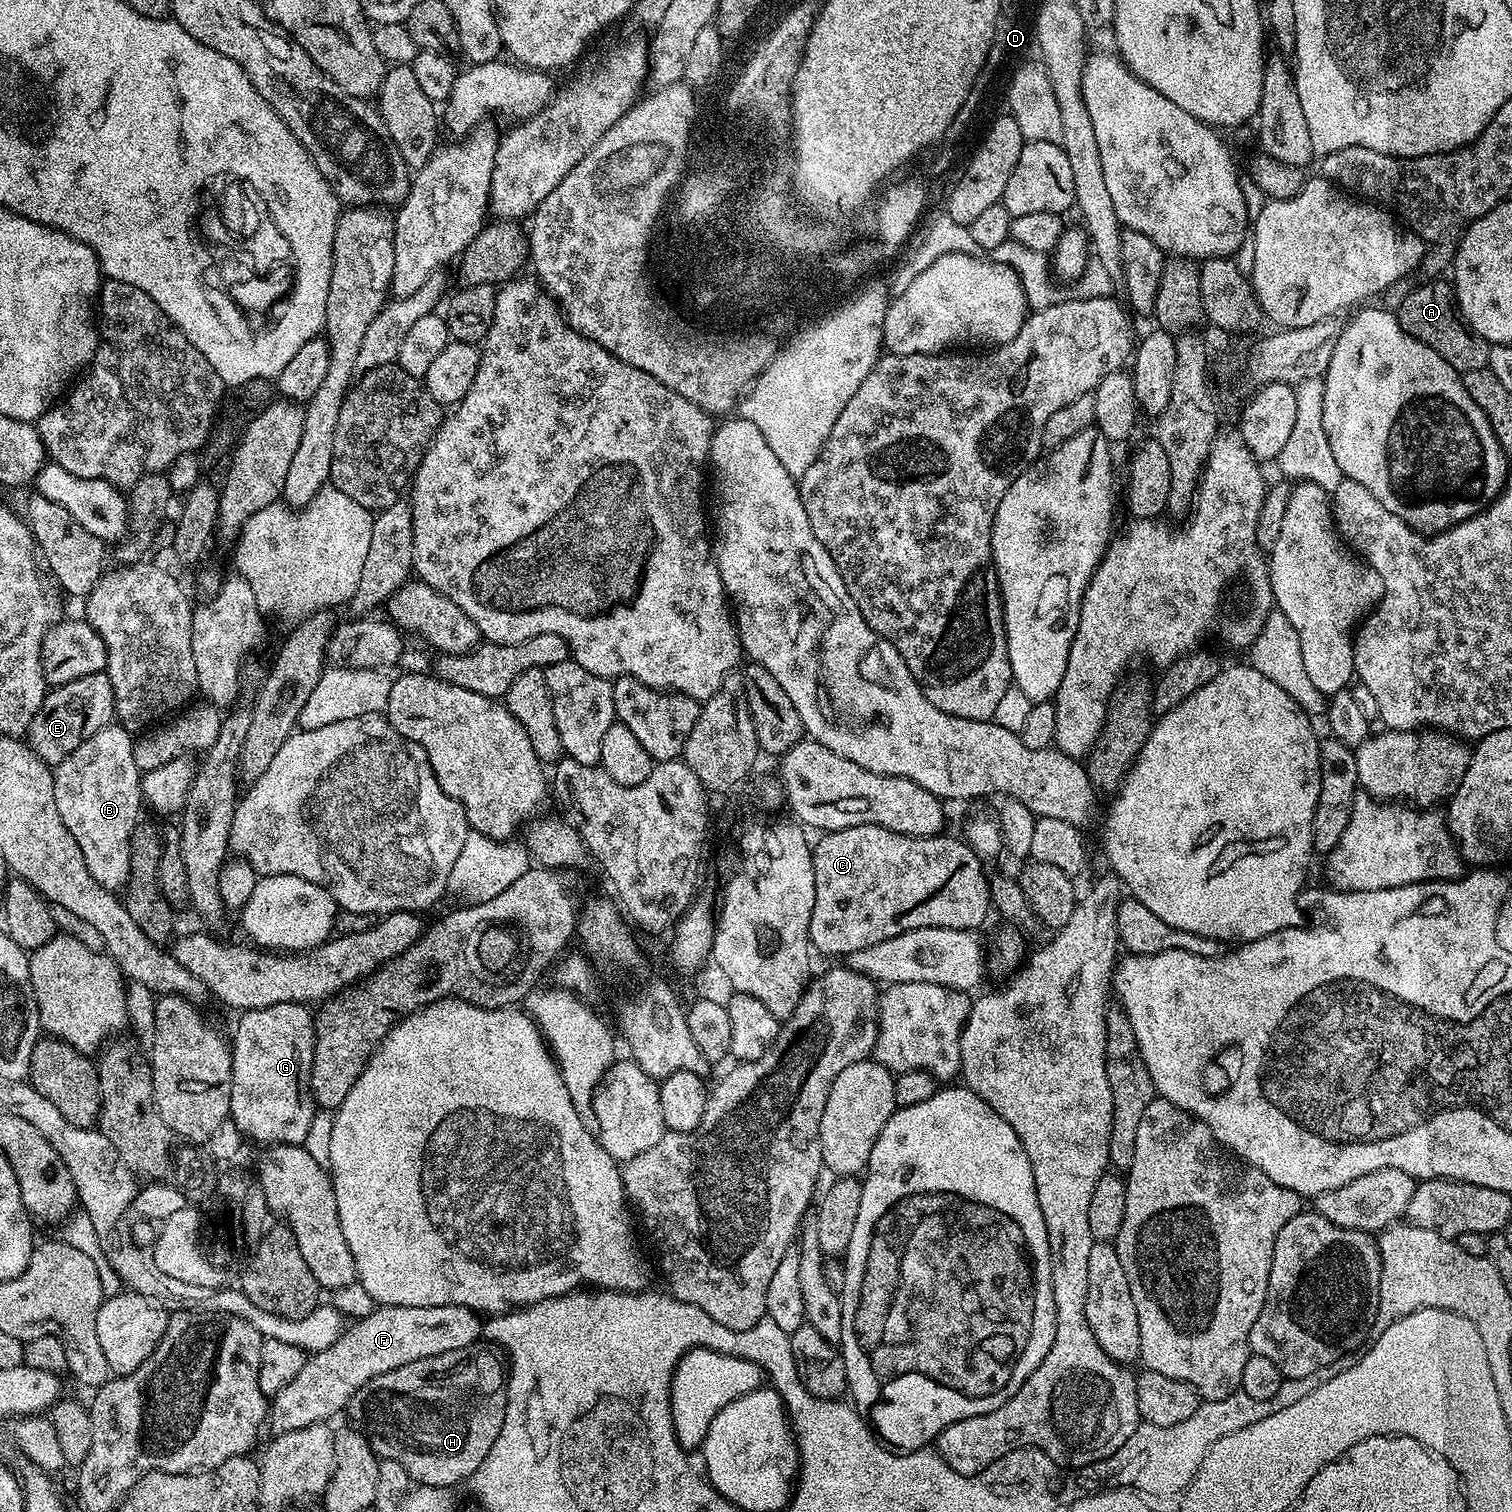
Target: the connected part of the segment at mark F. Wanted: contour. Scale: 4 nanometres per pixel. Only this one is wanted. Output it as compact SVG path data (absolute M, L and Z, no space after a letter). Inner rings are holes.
M376 1306L373 1309L357 1324L351 1323L334 1346L311 1353L302 1370L271 1397L266 1424L273 1428L273 1433L302 1430L302 1426L331 1421L331 1416L339 1412L341 1415L353 1394L366 1386L366 1382L378 1378L378 1374L398 1370L406 1362L446 1354L446 1350L462 1350L462 1346L475 1344L482 1336L481 1313L466 1306Z

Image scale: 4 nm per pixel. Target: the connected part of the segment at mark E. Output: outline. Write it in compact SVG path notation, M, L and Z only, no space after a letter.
M107 671L74 678L74 682L57 684L45 695L26 737L33 754L49 766L61 764L86 737L98 734L107 724L117 719L114 686L110 686Z

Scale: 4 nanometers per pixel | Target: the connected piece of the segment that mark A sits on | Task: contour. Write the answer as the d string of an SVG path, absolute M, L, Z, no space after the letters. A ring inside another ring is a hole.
M1432 278L1424 282L1428 284L1417 283L1412 291L1402 298L1402 306L1395 309L1398 322L1402 330L1410 334L1410 338L1418 338L1418 342L1426 342L1426 346L1430 346L1434 354L1442 354L1442 358L1446 358L1446 362L1450 362L1456 372L1463 374L1470 370L1487 368L1490 345L1464 323L1456 303L1453 285L1445 280Z

